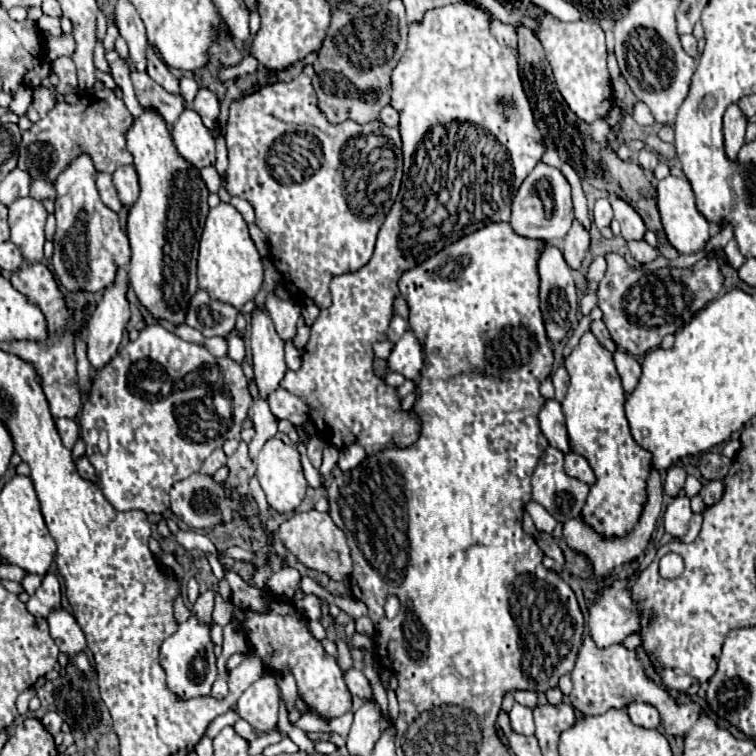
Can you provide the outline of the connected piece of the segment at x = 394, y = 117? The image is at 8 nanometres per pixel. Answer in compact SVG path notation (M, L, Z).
M385 106L383 110L381 110L381 118L379 118L385 126L397 126L399 124L399 114L397 114L397 110L393 108L393 106Z

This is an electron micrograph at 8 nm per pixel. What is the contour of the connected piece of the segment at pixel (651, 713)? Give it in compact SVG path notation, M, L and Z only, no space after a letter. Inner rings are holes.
M633 702L633 704L629 704L625 710L627 710L631 722L637 724L637 726L643 726L643 728L657 728L657 724L661 722L657 708L651 706L651 704Z

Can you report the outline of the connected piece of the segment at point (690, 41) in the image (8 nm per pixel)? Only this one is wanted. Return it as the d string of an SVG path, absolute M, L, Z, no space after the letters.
M685 34L685 36L679 36L679 40L681 40L683 50L685 50L689 56L697 58L697 40L695 40L695 36L693 36L693 34Z

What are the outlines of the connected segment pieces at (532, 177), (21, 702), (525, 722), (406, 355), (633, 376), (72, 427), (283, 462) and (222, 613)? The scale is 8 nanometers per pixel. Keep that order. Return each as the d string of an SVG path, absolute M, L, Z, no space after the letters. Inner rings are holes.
M539 162L531 170L531 174L523 180L521 188L513 198L513 212L509 222L511 228L525 238L557 242L565 238L567 230L571 228L571 222L573 222L573 202L569 182L565 182L565 176L561 174L559 168Z
M27 688L23 694L19 694L17 698L17 712L23 716L29 710L29 700L35 696L35 688Z
M515 704L513 710L509 712L509 718L511 718L511 728L513 728L513 732L523 734L523 736L531 736L531 734L535 732L533 710L531 710L531 708L521 706L521 704Z
M407 330L395 344L389 356L389 368L411 380L419 376L423 368L423 348L411 330Z
M615 350L615 366L617 366L617 372L619 372L621 380L623 380L625 392L631 394L635 390L639 378L641 378L639 362L631 354L627 354L623 350Z
M59 418L55 424L57 424L57 430L59 430L59 436L61 436L63 444L65 444L67 448L73 448L75 440L79 438L79 424L77 424L77 420Z
M277 438L267 440L263 450L259 452L259 458L257 458L257 478L261 482L261 488L263 488L265 496L267 496L269 506L275 512L279 512L279 514L291 514L301 504L301 500L305 498L307 480L303 476L299 450L295 446L283 444Z
M214 586L213 590L216 593L214 609L212 612L212 620L214 623L225 627L233 618L235 606L232 602L226 602L221 597L218 586Z

